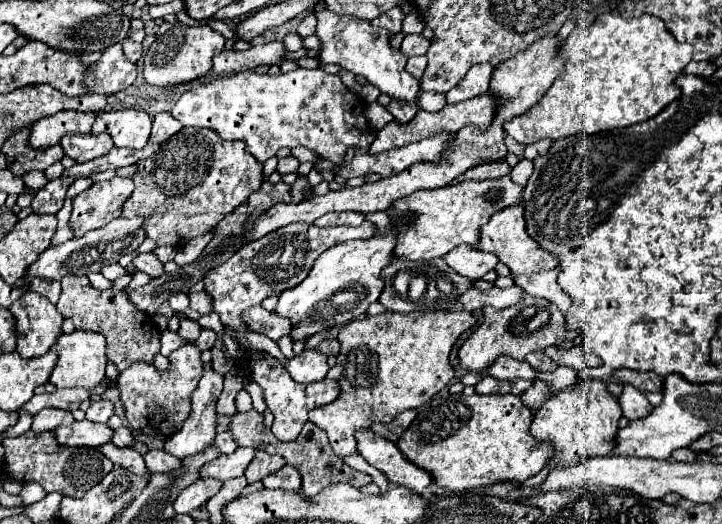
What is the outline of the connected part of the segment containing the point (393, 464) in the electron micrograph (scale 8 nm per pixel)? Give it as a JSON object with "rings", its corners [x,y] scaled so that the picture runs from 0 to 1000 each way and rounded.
{"rings":[[[493,821],[493,859],[512,889],[526,897],[543,924],[562,927],[573,939],[582,939],[598,924],[593,901],[587,905],[587,897],[560,878],[554,859],[543,844],[526,836],[515,821]]]}

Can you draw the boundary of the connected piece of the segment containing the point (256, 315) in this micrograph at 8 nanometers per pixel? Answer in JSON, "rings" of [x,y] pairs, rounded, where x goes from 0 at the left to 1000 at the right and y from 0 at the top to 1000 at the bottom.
{"rings":[[[352,584],[349,592],[338,595],[335,615],[349,630],[349,634],[360,634],[368,637],[371,645],[377,645],[380,653],[391,641],[399,641],[399,634],[404,630],[404,622],[399,622],[399,615],[393,615],[393,607],[382,603],[380,595],[366,592],[363,584]]]}

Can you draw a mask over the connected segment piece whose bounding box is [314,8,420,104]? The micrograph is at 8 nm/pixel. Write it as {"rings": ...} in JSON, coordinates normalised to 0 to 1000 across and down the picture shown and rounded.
{"rings":[[[454,15],[438,23],[438,34],[440,34],[440,46],[438,46],[435,65],[440,69],[440,76],[446,84],[446,95],[443,95],[446,118],[468,122],[476,134],[485,134],[488,141],[507,145],[507,153],[512,160],[518,160],[521,168],[526,168],[526,176],[532,176],[548,191],[560,191],[565,198],[579,198],[579,183],[576,183],[576,176],[582,168],[579,153],[571,149],[560,130],[565,107],[560,107],[554,95],[546,95],[540,88],[537,57],[515,50],[510,38],[457,23]]]}

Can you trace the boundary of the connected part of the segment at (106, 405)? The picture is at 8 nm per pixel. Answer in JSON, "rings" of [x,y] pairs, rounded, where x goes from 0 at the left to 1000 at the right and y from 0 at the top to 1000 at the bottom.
{"rings":[[[136,763],[127,767],[127,775],[119,782],[119,802],[125,805],[147,805],[158,790],[155,771],[150,763]]]}

